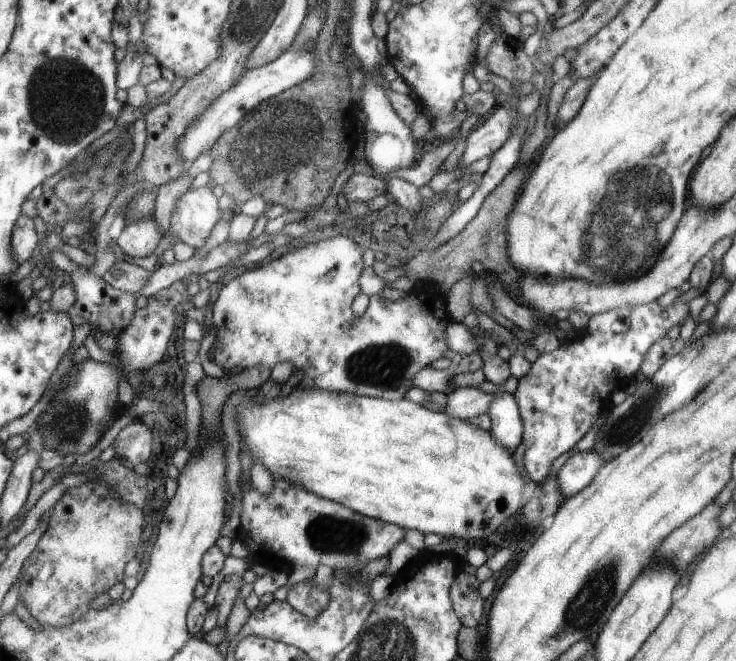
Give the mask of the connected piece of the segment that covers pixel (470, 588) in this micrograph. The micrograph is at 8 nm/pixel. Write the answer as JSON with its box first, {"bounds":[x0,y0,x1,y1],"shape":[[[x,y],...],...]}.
{"bounds":[450,569,483,626],"shape":[[[458,569],[450,587],[450,600],[463,626],[475,626],[483,614],[483,598],[477,592],[479,582]]]}

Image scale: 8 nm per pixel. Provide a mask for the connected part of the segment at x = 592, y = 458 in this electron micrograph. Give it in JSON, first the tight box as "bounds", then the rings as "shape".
{"bounds":[555,449,604,498],"shape":[[[591,449],[575,453],[569,458],[555,475],[564,498],[583,490],[604,464],[601,457]]]}

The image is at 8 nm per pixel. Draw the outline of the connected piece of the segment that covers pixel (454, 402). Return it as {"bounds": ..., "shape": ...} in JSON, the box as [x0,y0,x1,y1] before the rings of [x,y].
{"bounds":[443,386,493,421],"shape":[[[473,386],[456,388],[447,395],[443,412],[447,416],[466,421],[471,416],[485,414],[493,397],[491,393],[484,393]]]}

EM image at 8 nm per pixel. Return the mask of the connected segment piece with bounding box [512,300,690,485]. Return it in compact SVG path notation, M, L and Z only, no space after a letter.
M655 301L638 304L634 307L619 307L591 315L583 332L576 334L570 344L561 344L553 351L538 354L530 364L529 370L518 378L513 396L518 405L522 419L522 444L526 452L523 454L523 468L527 476L536 485L546 478L551 464L557 456L575 446L597 418L603 408L605 396L621 386L621 376L631 376L637 372L643 354L667 331L677 324L690 322L687 301L675 302L665 307L658 306Z

